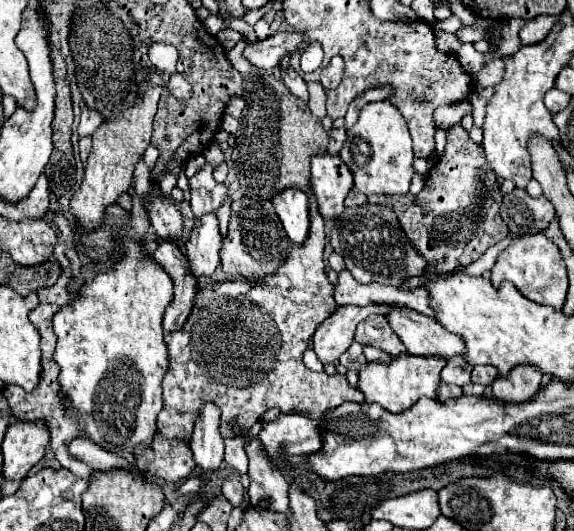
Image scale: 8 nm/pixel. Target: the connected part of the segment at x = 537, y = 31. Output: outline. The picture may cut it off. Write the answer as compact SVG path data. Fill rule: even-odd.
M536 16L534 20L528 20L528 24L520 30L520 40L526 46L542 42L548 34L550 28L558 24L558 16Z

